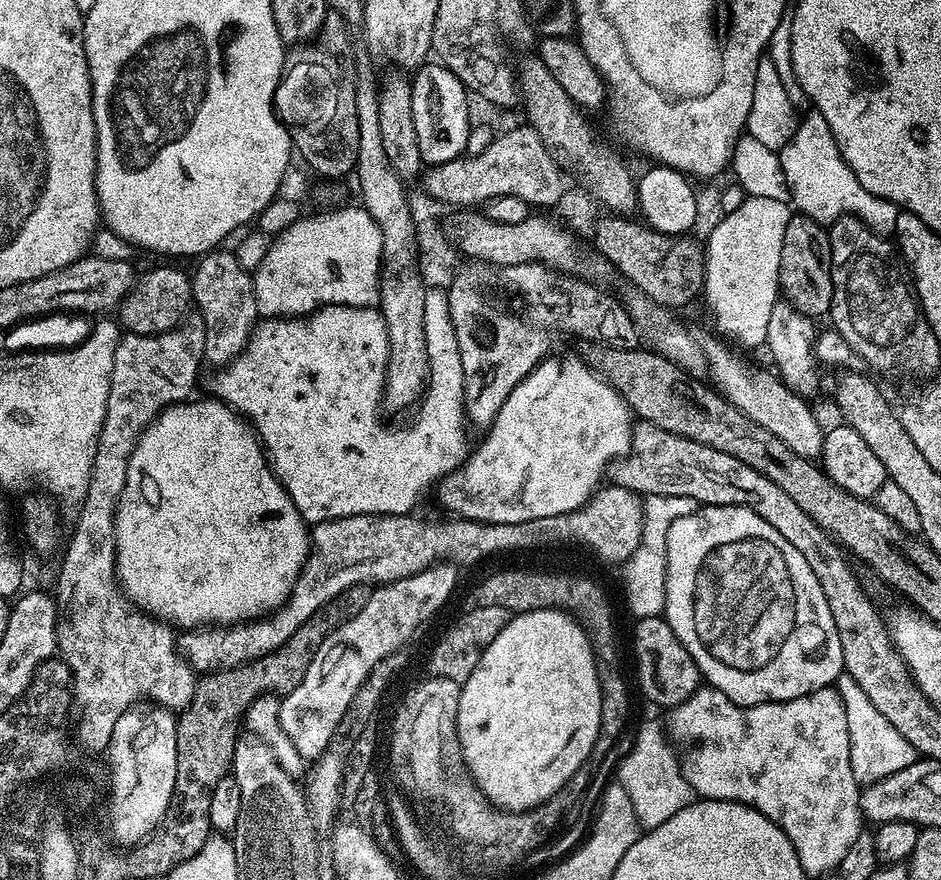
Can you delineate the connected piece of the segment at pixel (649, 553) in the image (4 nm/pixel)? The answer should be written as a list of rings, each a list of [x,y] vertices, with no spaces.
[[[645,496],[644,525],[642,526],[642,542],[638,550],[623,565],[624,600],[633,612],[633,617],[650,618],[661,615],[666,602],[666,534],[670,534],[670,526],[678,518],[696,511],[698,505],[694,498],[678,498],[677,496]]]

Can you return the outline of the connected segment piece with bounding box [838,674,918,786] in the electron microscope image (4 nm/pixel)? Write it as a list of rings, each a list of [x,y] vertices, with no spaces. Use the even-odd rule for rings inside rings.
[[[847,674],[841,675],[838,681],[838,691],[844,697],[846,706],[852,769],[861,785],[867,786],[898,770],[906,770],[906,766],[910,766],[917,760],[918,753],[915,746],[882,716],[881,711],[874,706],[874,702],[870,702],[870,698],[866,698],[862,686],[858,686],[858,682],[854,682],[854,678],[850,678]]]

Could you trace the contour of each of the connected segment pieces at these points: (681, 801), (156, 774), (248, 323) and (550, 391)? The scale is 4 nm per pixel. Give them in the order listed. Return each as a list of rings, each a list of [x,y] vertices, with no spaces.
[[[648,720],[636,732],[636,745],[624,756],[620,764],[618,783],[630,794],[634,814],[641,829],[651,830],[662,826],[666,818],[674,818],[678,810],[692,803],[694,793],[680,770],[680,761],[665,729],[656,720]]]
[[[148,706],[145,708],[148,708],[145,712],[140,712],[141,710],[129,710],[126,714],[122,714],[122,718],[118,718],[118,722],[114,722],[114,734],[110,738],[106,749],[108,768],[112,771],[112,778],[110,777],[110,783],[108,785],[108,819],[110,819],[111,825],[115,825],[116,836],[121,846],[139,846],[143,844],[152,835],[152,831],[164,821],[164,815],[170,806],[170,798],[174,794],[174,782],[177,780],[176,771],[178,770],[179,750],[176,738],[177,717],[167,708],[161,708],[159,706]]]
[[[213,250],[201,257],[196,273],[191,273],[192,298],[195,307],[200,307],[199,319],[206,330],[204,360],[227,362],[239,356],[248,344],[248,337],[258,323],[256,288],[252,284],[253,273],[238,262],[235,251]]]
[[[549,355],[547,358],[541,360],[539,366],[512,391],[510,398],[506,398],[502,410],[496,415],[496,421],[487,429],[488,437],[477,446],[476,453],[474,453],[474,448],[474,451],[465,459],[460,467],[448,473],[443,480],[435,485],[434,493],[436,492],[437,498],[440,499],[441,506],[448,511],[445,513],[451,514],[453,517],[461,520],[480,520],[483,524],[521,524],[527,520],[541,520],[542,518],[550,518],[551,516],[564,516],[568,512],[583,508],[601,483],[609,463],[628,454],[632,447],[633,423],[634,416],[629,409],[628,403],[605,380],[596,375],[595,372],[589,370],[579,355]]]

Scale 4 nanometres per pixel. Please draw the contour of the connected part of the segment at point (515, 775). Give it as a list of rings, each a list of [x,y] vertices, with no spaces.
[[[553,608],[546,610],[534,610],[533,612],[521,612],[513,615],[505,628],[486,646],[482,658],[478,658],[478,666],[460,685],[460,697],[458,698],[458,738],[462,746],[464,761],[468,767],[468,773],[472,775],[473,782],[480,788],[482,794],[497,808],[503,808],[506,812],[528,812],[544,804],[574,775],[579,768],[589,763],[588,755],[593,755],[596,739],[602,730],[602,698],[600,697],[599,682],[596,677],[596,655],[588,645],[588,635],[584,628],[572,619],[567,612],[559,612]]]

